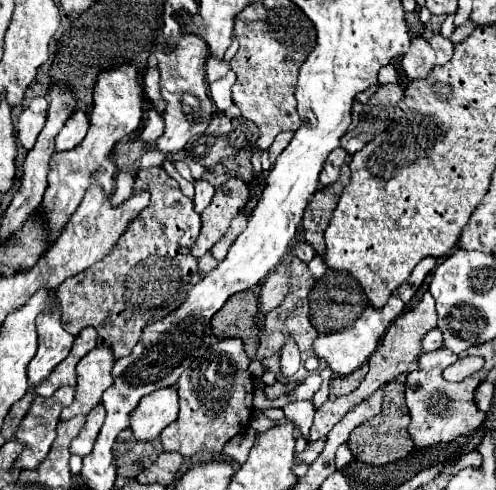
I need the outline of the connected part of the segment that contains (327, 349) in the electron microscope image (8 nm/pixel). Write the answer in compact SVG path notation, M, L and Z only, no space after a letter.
M392 295L382 309L366 307L366 311L358 317L358 321L350 329L344 329L344 331L338 331L338 333L330 333L330 335L320 335L316 339L316 343L314 343L314 353L320 359L324 359L334 373L350 375L352 371L356 371L358 367L362 367L368 361L368 357L376 351L378 341L382 339L382 335L388 331L392 321L402 311L404 311L404 303L402 303L402 299L398 295Z

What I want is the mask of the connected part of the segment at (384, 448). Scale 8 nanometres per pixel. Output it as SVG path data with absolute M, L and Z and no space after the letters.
M392 381L384 387L384 403L382 403L380 415L356 427L350 439L346 441L346 447L352 451L354 459L362 463L384 465L384 463L406 457L414 449L410 435L406 435L408 433L406 427L408 427L408 413L406 413L406 403L404 403L404 385L400 385L398 381Z

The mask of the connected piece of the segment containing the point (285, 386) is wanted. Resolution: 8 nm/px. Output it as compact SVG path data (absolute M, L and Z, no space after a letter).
M276 381L274 385L268 385L264 389L264 393L266 393L268 399L278 399L278 397L282 397L284 393L290 392L297 385L296 383L280 383L280 381Z

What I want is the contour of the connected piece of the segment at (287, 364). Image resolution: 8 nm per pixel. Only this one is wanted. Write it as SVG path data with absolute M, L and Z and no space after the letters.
M288 341L282 349L282 355L280 355L280 369L282 369L282 377L288 379L292 377L298 369L300 369L302 361L300 361L300 353L296 349L296 343Z

